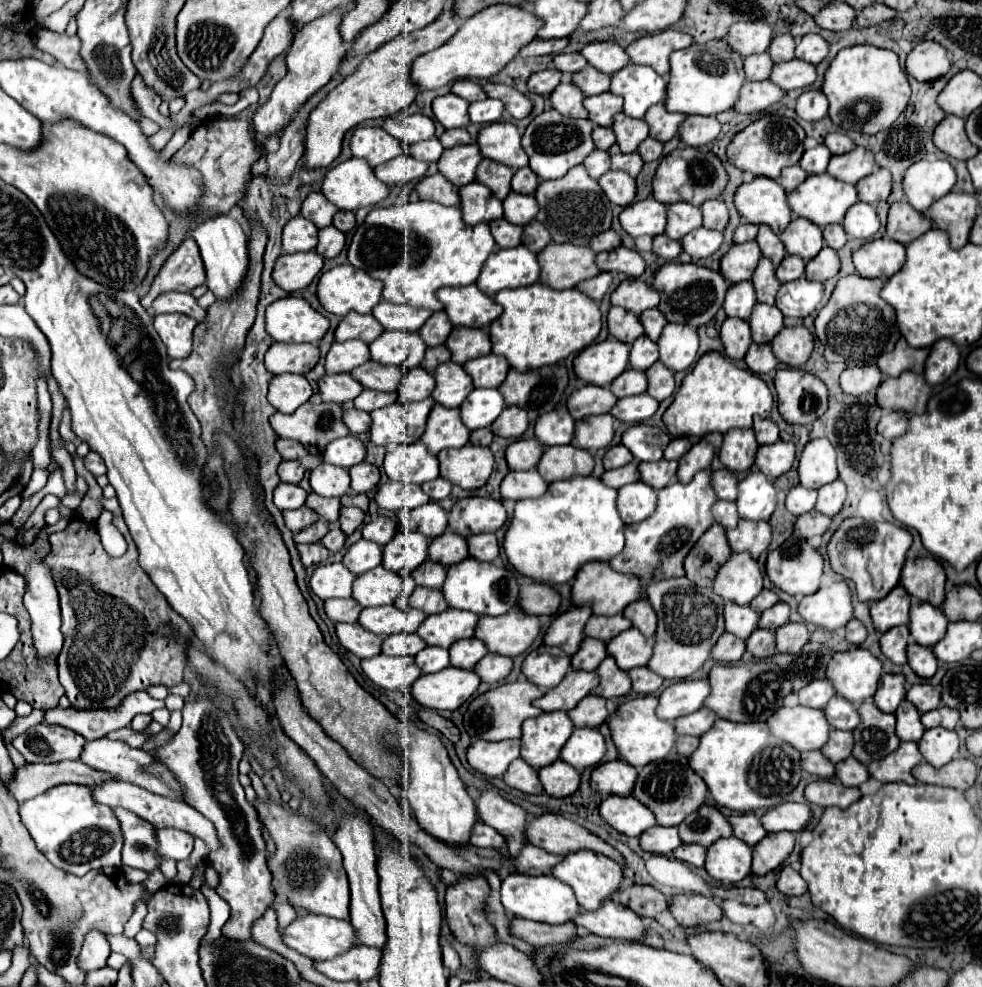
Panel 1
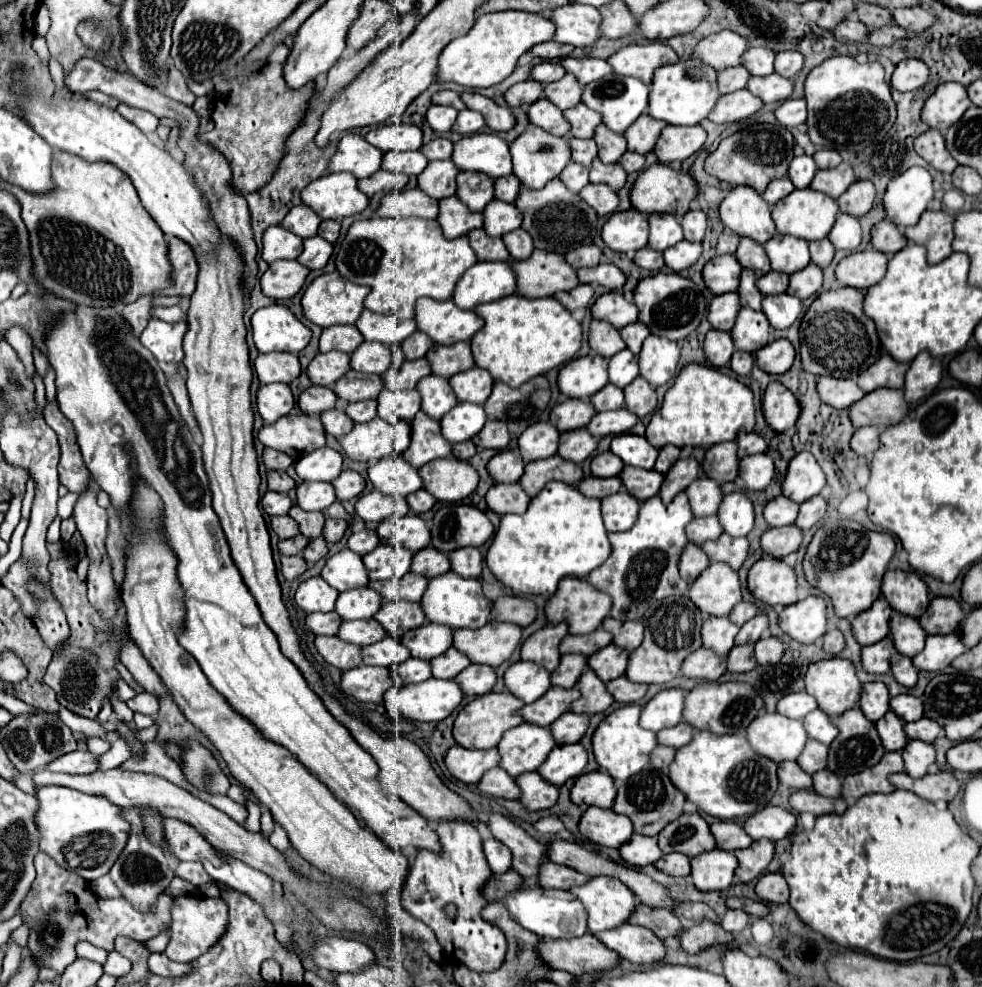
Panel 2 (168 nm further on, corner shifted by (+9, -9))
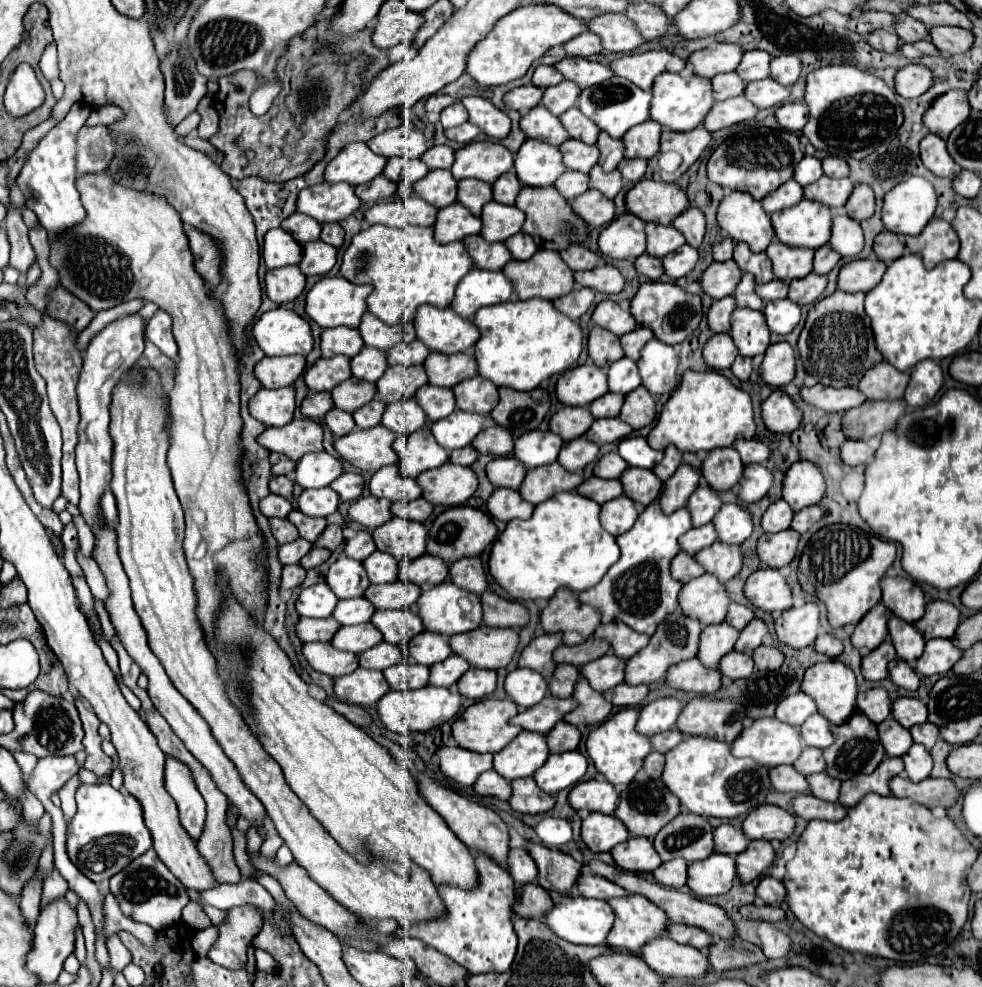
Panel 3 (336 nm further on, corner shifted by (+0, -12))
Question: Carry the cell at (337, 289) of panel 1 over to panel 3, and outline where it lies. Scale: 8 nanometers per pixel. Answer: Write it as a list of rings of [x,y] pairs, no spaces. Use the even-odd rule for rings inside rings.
[[[342,276],[322,278],[306,296],[306,314],[320,328],[358,328],[366,312],[366,298],[372,286],[356,286]]]

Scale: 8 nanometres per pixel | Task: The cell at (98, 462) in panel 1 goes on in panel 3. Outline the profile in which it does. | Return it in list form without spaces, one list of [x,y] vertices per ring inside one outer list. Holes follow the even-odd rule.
[[[44,316],[44,324],[36,326],[34,330],[34,360],[36,360],[36,370],[42,374],[48,386],[48,398],[50,398],[50,408],[62,428],[62,438],[64,438],[64,456],[62,456],[62,496],[68,498],[70,504],[78,504],[80,492],[78,492],[78,470],[74,464],[74,450],[78,444],[78,424],[80,424],[80,412],[78,412],[78,396],[76,396],[76,384],[80,378],[80,368],[82,368],[82,358],[80,352],[74,348],[76,344],[76,334],[64,324],[54,318]]]

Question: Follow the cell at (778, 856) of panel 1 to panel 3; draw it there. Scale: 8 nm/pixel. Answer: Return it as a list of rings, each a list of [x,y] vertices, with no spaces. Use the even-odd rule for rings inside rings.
[[[752,840],[750,846],[736,856],[736,872],[740,882],[752,882],[764,874],[764,870],[774,862],[774,848],[766,840]]]

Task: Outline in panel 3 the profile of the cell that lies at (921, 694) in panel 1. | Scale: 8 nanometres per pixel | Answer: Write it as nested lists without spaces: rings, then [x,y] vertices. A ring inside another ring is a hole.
[[[898,698],[892,704],[892,714],[904,728],[912,728],[914,724],[924,724],[928,720],[926,706],[916,698]]]

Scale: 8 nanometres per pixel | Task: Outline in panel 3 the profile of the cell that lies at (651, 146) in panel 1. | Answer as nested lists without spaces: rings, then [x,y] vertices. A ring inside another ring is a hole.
[[[632,158],[632,160],[622,160],[618,164],[618,170],[622,174],[624,180],[632,180],[632,182],[638,182],[640,178],[644,178],[646,170],[648,170],[648,160],[644,158]]]

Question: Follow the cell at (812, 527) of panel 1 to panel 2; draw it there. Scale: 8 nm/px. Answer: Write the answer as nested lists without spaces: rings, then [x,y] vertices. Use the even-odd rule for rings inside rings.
[[[785,525],[765,531],[761,535],[761,549],[775,559],[783,559],[785,555],[797,551],[801,539],[803,539],[803,531],[797,529],[797,525]]]

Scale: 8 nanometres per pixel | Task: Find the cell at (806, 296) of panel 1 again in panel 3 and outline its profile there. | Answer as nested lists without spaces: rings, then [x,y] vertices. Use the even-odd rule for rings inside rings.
[[[788,298],[772,300],[764,308],[764,316],[766,316],[770,332],[788,334],[800,322],[800,306]]]

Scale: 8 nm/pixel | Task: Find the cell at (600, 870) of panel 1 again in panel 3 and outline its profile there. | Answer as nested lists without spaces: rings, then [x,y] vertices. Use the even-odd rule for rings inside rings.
[[[628,894],[606,900],[614,910],[614,926],[608,934],[608,944],[638,952],[648,940],[666,930],[668,916],[644,896]]]

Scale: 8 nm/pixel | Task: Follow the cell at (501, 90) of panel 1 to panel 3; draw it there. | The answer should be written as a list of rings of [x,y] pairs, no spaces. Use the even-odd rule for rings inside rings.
[[[466,96],[460,102],[466,106],[466,110],[470,114],[470,122],[478,124],[488,136],[502,140],[510,134],[512,122],[510,122],[508,114],[498,110],[490,100],[480,98],[480,96]]]

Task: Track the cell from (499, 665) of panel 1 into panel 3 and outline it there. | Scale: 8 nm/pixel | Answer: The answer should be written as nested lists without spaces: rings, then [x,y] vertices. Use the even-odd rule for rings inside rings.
[[[470,668],[460,680],[458,680],[458,690],[462,696],[480,700],[488,698],[496,688],[496,672],[494,670],[474,670]]]

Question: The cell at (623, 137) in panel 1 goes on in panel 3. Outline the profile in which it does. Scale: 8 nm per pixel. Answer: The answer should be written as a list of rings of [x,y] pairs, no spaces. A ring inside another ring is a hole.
[[[600,132],[598,148],[600,148],[598,164],[602,166],[604,172],[612,172],[624,158],[624,142],[608,136],[608,132]]]

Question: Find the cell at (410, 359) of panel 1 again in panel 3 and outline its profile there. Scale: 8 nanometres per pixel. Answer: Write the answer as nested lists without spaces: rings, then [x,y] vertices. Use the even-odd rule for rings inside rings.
[[[364,346],[352,360],[352,374],[360,380],[368,380],[368,382],[376,382],[388,368],[386,362],[386,352]]]

